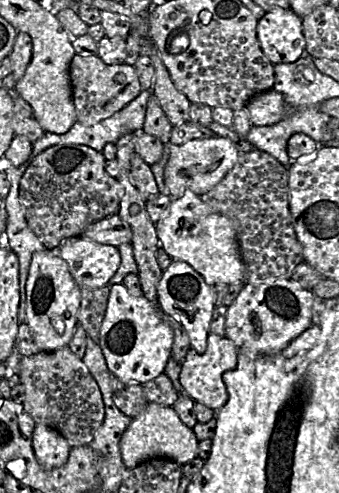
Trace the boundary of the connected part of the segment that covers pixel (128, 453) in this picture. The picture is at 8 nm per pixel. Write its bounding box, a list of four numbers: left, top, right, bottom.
[120,403,198,469]

